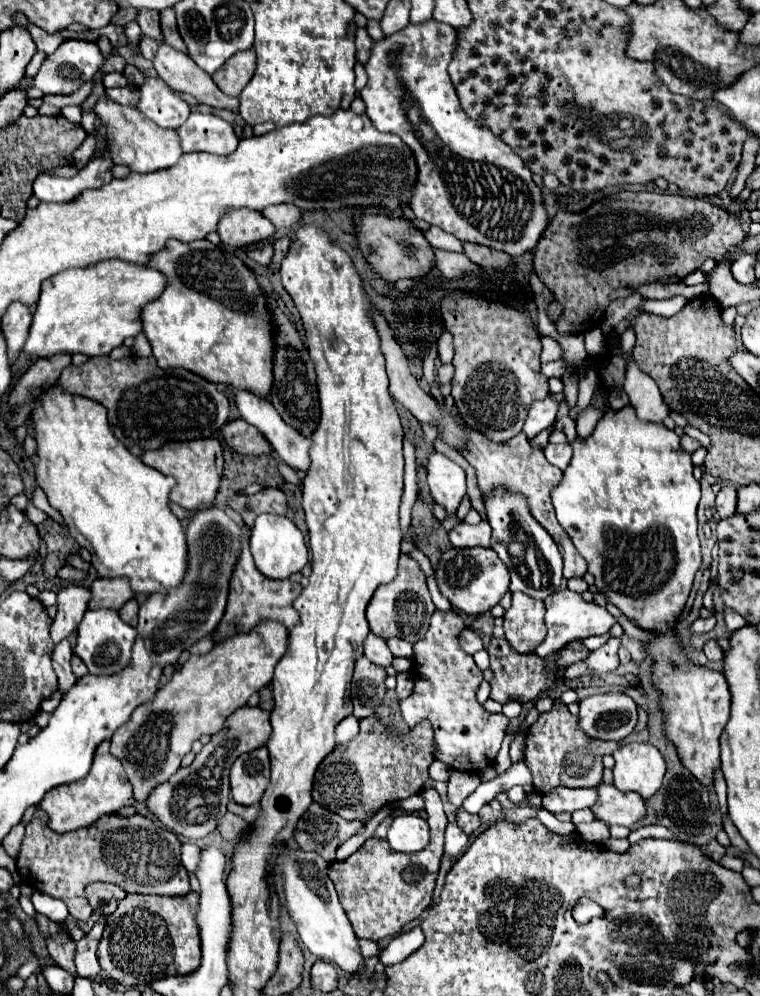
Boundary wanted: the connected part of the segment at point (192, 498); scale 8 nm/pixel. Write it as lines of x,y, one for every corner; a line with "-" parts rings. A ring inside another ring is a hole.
204,438
204,440
188,440
184,444
164,444
156,452
144,452
142,462
156,468
158,472
176,478
176,486
170,492
170,500
180,504
186,510
212,506
214,496
220,486
222,478
222,444
218,438

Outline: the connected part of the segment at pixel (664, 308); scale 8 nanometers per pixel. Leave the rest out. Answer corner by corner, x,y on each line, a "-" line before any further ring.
672,296
672,298
666,298
666,300
650,300
650,298
644,298
642,304
638,306
640,312
650,312
650,314
658,314
658,316
674,316
678,314
684,304
688,300
684,296

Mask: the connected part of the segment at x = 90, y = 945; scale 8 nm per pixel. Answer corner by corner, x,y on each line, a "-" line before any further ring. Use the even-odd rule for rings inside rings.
100,916
100,920
94,924
94,928
76,944
74,962
78,968
78,976
82,976
82,978
94,978
102,970
98,964
98,958
96,958
96,948
102,938
104,924
106,924
106,916

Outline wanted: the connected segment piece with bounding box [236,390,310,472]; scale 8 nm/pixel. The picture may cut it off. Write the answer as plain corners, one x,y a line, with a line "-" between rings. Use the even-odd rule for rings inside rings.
238,390
236,392
236,406
246,422
256,426
272,444
274,452
294,470
306,472
310,466
310,438
300,436
294,428
288,428
276,408
266,398
258,398
252,392

